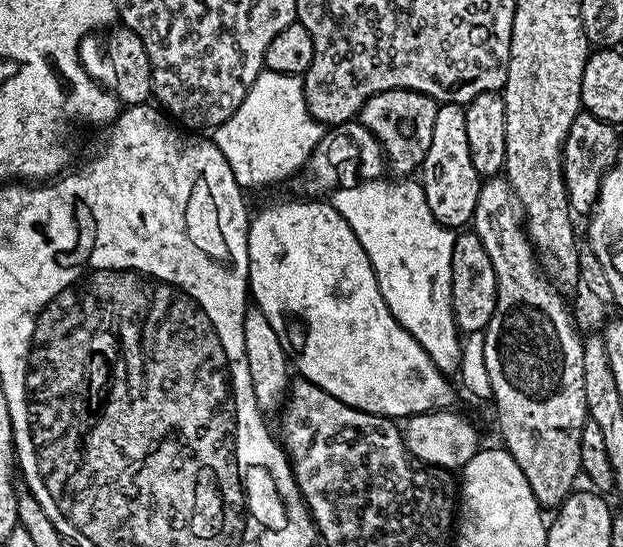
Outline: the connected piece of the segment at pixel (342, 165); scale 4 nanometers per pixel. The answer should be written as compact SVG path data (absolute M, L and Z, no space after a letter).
M360 121L338 123L324 132L319 145L311 153L307 164L309 183L317 191L332 193L339 187L359 187L368 185L386 174L385 151L369 129Z

